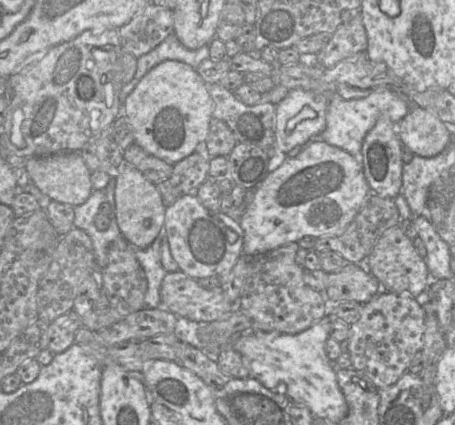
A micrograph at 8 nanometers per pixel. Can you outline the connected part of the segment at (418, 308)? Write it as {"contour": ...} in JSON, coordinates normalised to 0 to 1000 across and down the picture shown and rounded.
{"contour":[[[840,682],[813,708],[798,715],[789,751],[769,765],[765,828],[774,864],[778,871],[798,875],[829,915],[868,904],[897,871],[912,833],[930,819],[936,767],[934,732],[923,701]]]}

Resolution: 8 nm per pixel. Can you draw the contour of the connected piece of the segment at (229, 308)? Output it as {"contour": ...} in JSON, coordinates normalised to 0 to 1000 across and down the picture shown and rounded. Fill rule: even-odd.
{"contour":[[[398,635],[365,642],[352,696],[358,725],[435,760],[490,751],[525,725],[525,711],[508,713],[486,675],[448,678]]]}

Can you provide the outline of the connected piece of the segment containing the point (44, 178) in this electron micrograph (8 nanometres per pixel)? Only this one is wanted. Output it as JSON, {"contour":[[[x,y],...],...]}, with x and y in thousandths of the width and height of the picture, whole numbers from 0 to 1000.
{"contour":[[[174,358],[62,372],[53,393],[66,428],[114,473],[167,487],[187,478],[204,452],[198,424],[200,402]]]}

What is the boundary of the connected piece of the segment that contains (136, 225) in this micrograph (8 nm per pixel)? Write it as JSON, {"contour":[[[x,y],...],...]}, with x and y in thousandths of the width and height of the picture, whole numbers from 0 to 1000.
{"contour":[[[268,381],[259,391],[253,438],[255,522],[268,555],[305,584],[323,584],[345,560],[363,518],[363,485],[356,459],[341,433],[314,414],[310,405]]]}

